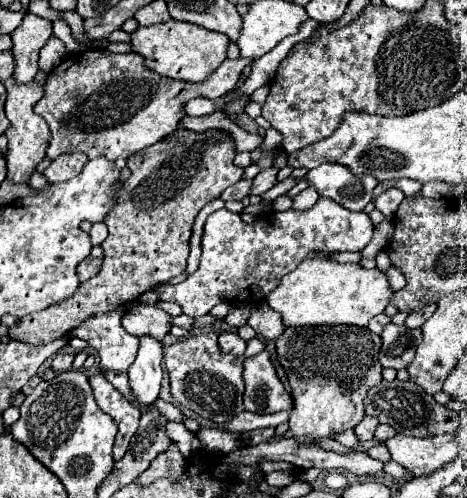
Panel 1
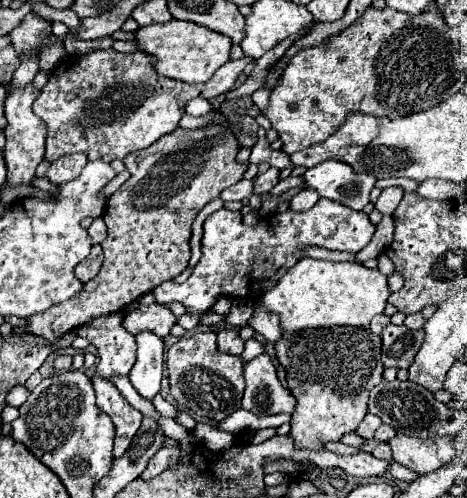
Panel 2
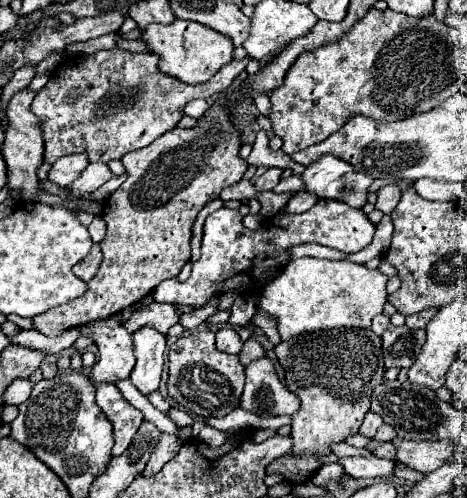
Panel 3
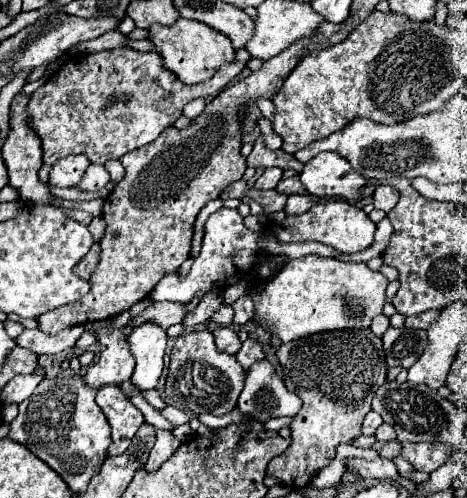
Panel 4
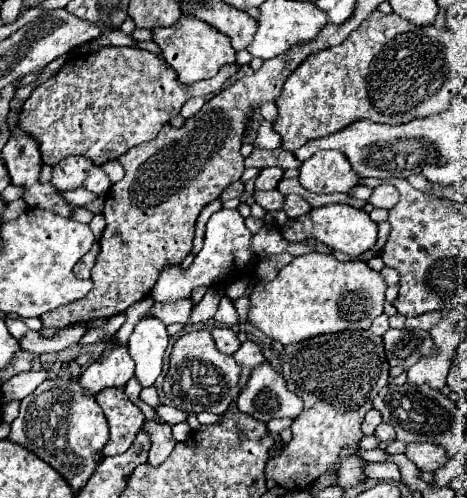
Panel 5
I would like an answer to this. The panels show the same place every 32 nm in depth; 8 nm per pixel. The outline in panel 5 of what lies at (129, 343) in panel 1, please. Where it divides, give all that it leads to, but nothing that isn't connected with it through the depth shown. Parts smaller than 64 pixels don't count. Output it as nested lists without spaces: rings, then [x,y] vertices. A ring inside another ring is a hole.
[[[104,336],[102,344],[106,346],[100,362],[90,364],[82,376],[80,384],[84,390],[98,394],[104,388],[124,388],[124,384],[134,376],[134,360],[128,352],[128,346],[122,346],[114,336]]]

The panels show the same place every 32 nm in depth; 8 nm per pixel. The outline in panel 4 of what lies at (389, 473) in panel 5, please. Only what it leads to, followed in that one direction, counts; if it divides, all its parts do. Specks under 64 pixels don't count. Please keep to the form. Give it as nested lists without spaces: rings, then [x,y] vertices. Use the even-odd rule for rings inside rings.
[[[350,458],[346,460],[346,468],[354,472],[360,478],[396,478],[398,470],[392,460],[386,458],[376,458],[376,460],[362,460],[362,458]]]

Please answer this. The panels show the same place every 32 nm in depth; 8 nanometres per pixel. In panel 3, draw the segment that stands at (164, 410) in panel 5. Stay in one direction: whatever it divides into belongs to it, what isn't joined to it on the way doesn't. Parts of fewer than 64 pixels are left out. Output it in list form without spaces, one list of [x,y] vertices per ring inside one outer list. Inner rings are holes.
[[[172,407],[168,413],[167,416],[177,425],[180,427],[183,426],[192,426],[194,420],[193,418],[188,415],[187,413]]]

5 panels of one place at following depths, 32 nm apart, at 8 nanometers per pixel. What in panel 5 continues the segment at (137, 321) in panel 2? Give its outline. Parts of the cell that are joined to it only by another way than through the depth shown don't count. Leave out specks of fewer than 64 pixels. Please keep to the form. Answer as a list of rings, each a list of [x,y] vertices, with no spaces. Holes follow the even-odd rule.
[[[178,300],[178,302],[154,302],[154,306],[146,312],[146,316],[156,316],[162,324],[170,326],[174,322],[186,324],[192,312],[192,300]]]

